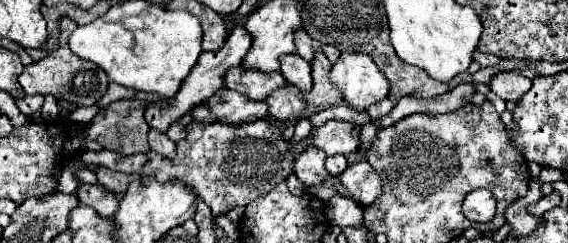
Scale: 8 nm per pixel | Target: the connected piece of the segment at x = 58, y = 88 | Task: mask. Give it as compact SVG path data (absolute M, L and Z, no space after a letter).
M62 18L60 20L60 48L54 50L50 56L32 62L30 66L24 68L24 72L18 76L20 86L24 88L26 94L52 94L56 100L66 100L66 102L74 102L78 106L92 106L94 102L98 102L108 86L108 76L106 72L102 72L96 64L80 60L78 56L74 56L68 48L68 38L70 34L76 30L76 22L70 18Z

